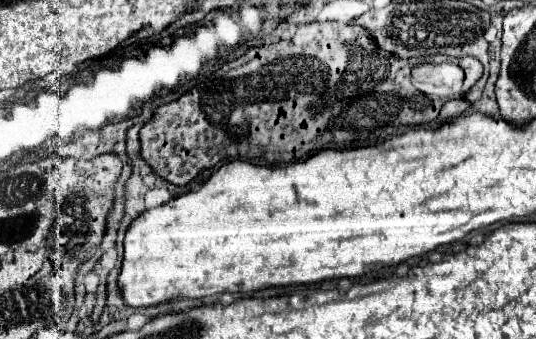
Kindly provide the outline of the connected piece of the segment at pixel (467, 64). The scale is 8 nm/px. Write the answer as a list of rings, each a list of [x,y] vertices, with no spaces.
[[[459,58],[457,64],[461,64],[461,68],[465,70],[465,80],[477,80],[483,74],[483,66],[475,58]]]

